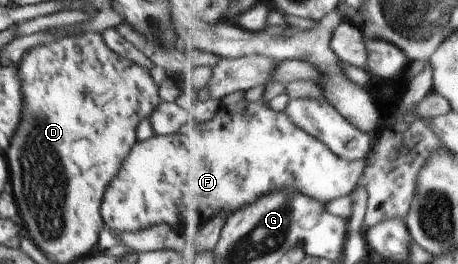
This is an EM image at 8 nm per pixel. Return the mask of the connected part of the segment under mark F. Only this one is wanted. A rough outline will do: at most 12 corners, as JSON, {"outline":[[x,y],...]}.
{"outline":[[266,98],[136,142],[100,214],[204,240],[296,187],[350,195],[338,156]]}

